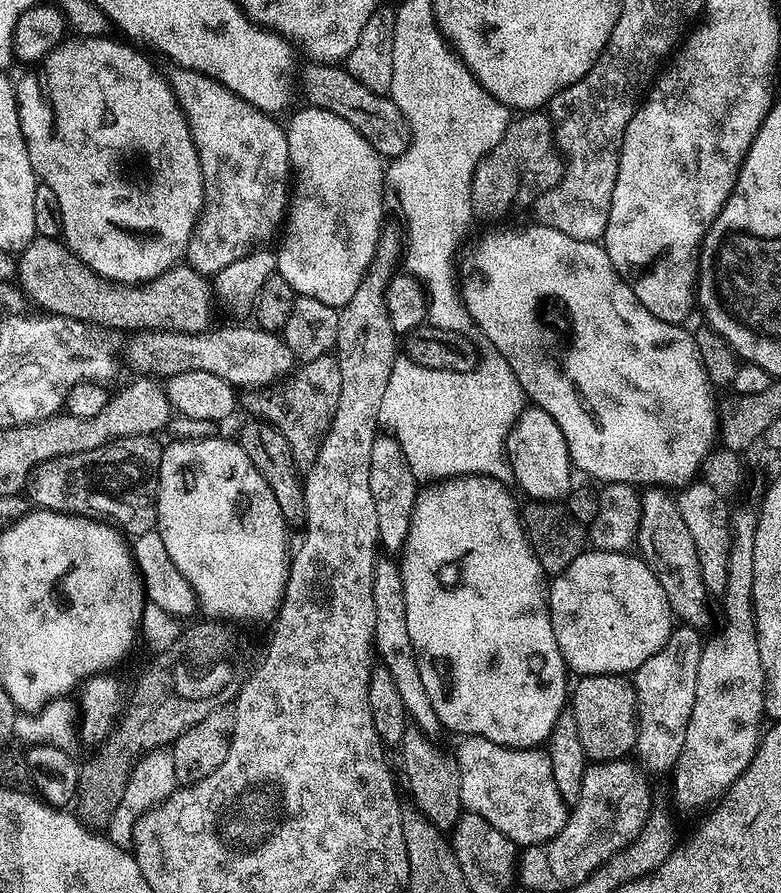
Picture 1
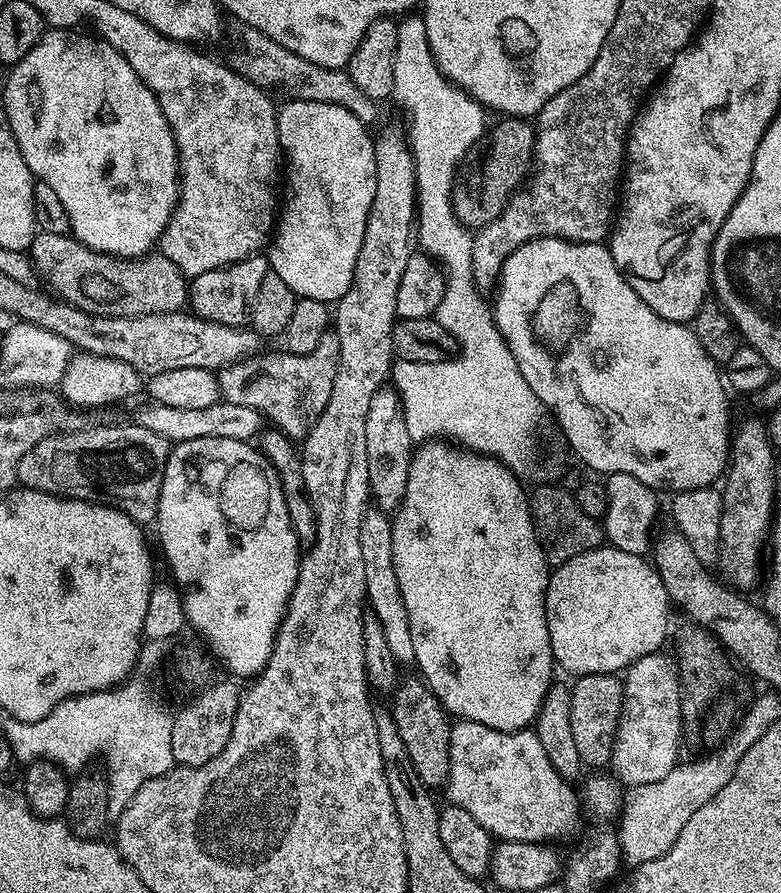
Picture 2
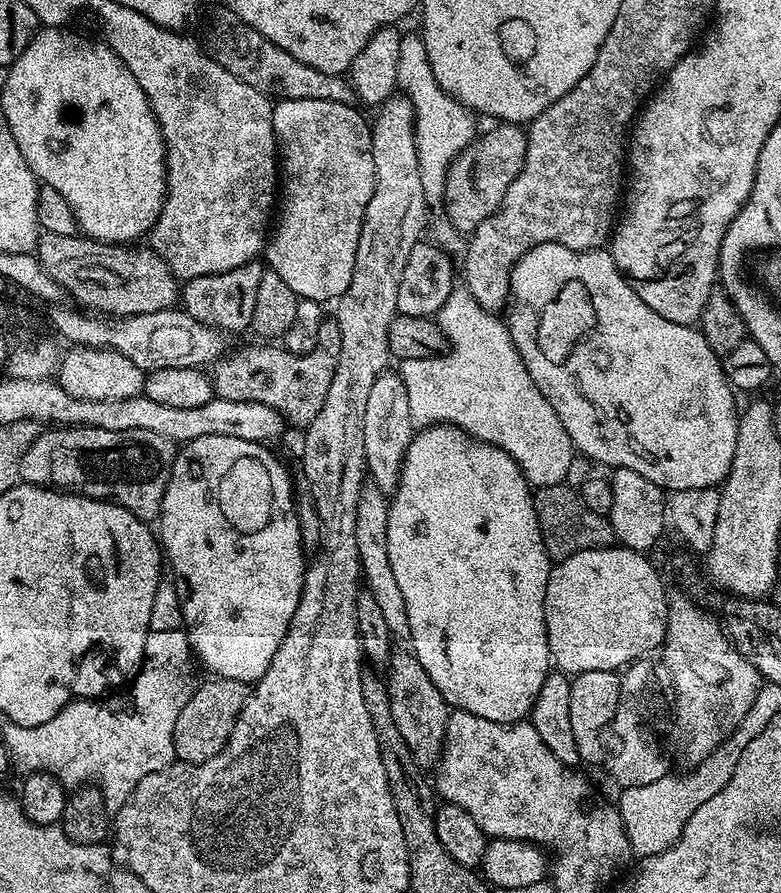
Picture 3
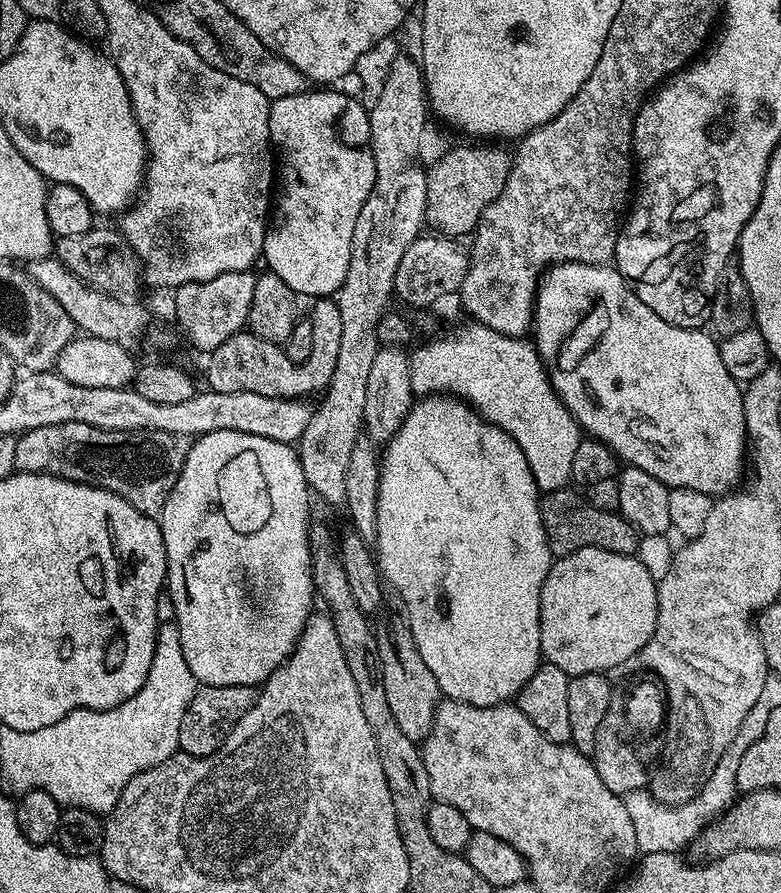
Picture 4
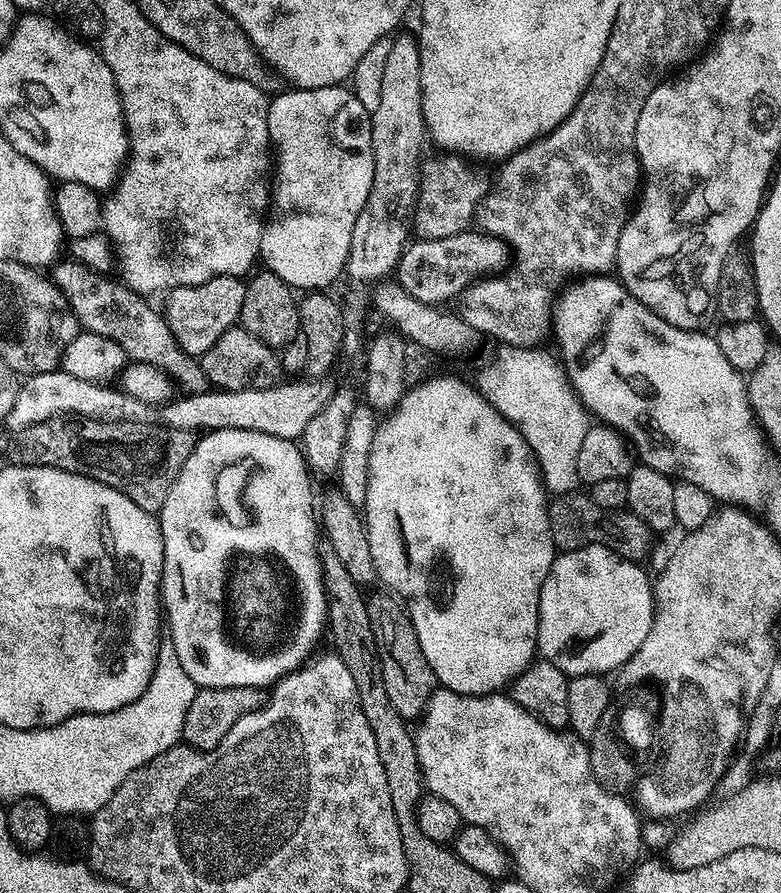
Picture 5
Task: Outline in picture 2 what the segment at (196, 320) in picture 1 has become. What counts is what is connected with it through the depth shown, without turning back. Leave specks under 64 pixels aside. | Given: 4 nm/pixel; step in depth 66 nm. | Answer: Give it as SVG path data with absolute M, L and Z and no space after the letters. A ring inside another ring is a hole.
M37 231L30 249L32 267L41 281L49 284L47 287L59 299L67 304L73 304L78 310L86 310L91 316L145 316L146 314L170 314L179 312L189 303L190 284L184 273L162 254L149 254L143 258L115 258L105 256L100 252L90 251L81 244L75 236L69 234L46 234Z

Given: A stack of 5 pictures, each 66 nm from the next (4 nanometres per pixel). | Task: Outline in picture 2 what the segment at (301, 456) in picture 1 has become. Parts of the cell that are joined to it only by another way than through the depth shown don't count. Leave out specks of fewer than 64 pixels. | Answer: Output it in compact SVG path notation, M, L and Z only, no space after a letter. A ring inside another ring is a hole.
M335 331L322 334L322 342L318 342L318 346L310 350L310 354L263 356L253 359L247 366L229 366L223 369L219 373L221 389L228 390L237 376L244 383L240 388L239 404L250 406L255 412L259 412L265 421L271 422L287 436L307 436L314 422L318 422L322 410L326 410L326 402L330 402L330 390L334 390L334 378L340 369L340 347ZM248 366L249 368L244 368ZM287 376L288 388L280 388Z

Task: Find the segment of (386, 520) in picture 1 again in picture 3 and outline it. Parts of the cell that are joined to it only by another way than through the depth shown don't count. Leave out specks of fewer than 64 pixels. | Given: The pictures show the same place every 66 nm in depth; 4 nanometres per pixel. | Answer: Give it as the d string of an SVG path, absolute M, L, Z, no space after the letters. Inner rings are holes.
M385 370L374 382L373 388L366 401L366 418L362 418L362 442L364 443L364 464L367 475L371 483L378 486L378 490L385 494L391 494L396 491L400 485L400 475L404 465L404 455L408 449L408 444L412 441L414 435L414 425L410 418L410 400L406 398L406 386L399 371Z

